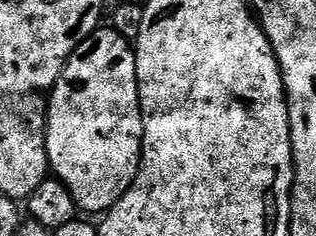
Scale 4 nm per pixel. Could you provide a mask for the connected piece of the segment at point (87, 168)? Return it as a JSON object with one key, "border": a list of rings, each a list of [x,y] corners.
{"border":[[[98,29],[71,53],[59,81],[47,96],[45,116],[45,144],[52,174],[69,190],[82,212],[100,216],[124,197],[141,164],[144,132],[134,44],[118,31]]]}

